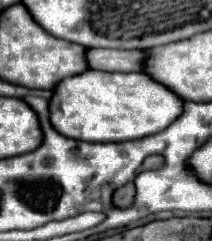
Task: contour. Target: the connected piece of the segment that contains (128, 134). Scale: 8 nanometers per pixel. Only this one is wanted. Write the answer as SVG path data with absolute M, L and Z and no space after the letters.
M90 70L86 72L86 76L72 76L70 80L66 80L66 84L58 84L58 90L54 90L54 96L50 100L50 120L56 130L68 138L84 142L126 142L146 138L168 128L168 124L172 124L174 118L178 118L182 112L184 100L180 100L180 96L176 96L170 88L156 82L144 72L120 74Z

